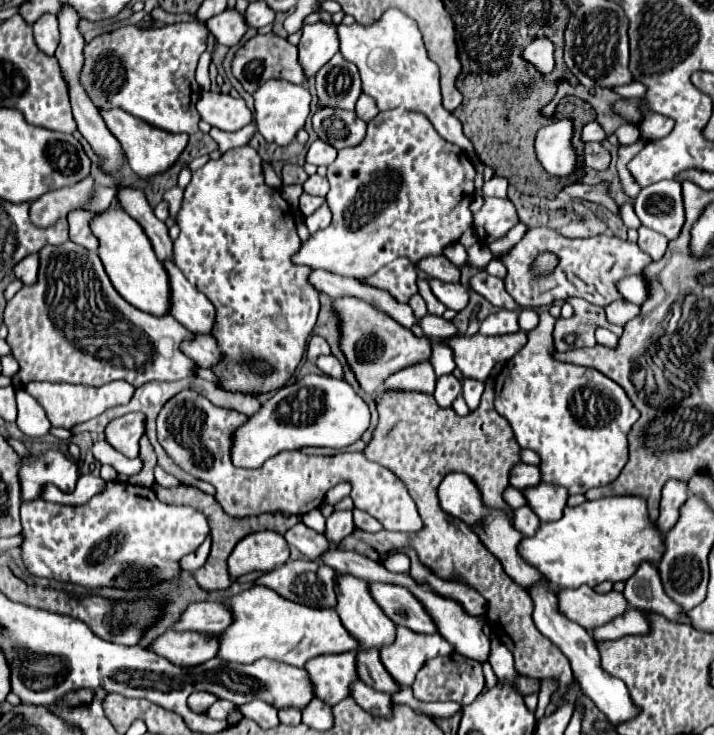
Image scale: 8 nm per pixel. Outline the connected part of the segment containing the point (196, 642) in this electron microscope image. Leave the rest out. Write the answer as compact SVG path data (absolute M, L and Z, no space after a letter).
M167 631L153 645L153 651L167 655L171 663L191 667L213 659L219 651L217 635L197 631Z

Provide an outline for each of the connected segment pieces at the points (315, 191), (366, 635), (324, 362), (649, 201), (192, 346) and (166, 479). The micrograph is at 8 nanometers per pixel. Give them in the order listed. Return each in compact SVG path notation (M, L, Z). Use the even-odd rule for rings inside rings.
M315 173L315 175L311 175L311 177L303 183L303 189L305 189L305 193L309 193L309 195L325 197L327 191L329 191L329 183L327 183L325 177L321 177L321 175Z
M337 573L335 575L335 593L337 593L337 605L335 611L341 617L343 627L361 643L361 649L365 647L383 647L393 643L395 639L395 623L383 615L381 607L375 603L369 591L369 581L357 579L349 573Z
M321 355L321 359L317 359L315 365L317 365L325 375L337 377L337 379L341 377L341 379L343 379L343 367L341 367L341 363L337 361L335 355Z
M675 179L641 189L633 207L645 227L663 233L667 239L675 239L685 223L681 183Z
M197 333L191 341L181 341L179 349L181 349L183 355L187 355L199 367L205 367L205 369L209 369L219 359L219 355L217 355L217 341L211 335Z
M157 465L157 467L155 467L155 483L161 485L161 487L175 487L179 481L177 481L171 473L163 471L163 469Z

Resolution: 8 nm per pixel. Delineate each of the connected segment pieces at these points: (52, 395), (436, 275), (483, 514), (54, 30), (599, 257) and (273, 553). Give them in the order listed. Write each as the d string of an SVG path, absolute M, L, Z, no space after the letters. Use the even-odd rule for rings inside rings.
M117 381L103 387L85 387L85 385L69 385L69 383L29 383L25 391L29 391L37 399L37 403L43 405L47 419L51 421L53 427L71 429L77 423L83 423L101 415L109 407L125 405L133 397L135 389L129 387L129 383Z
M433 255L433 257L427 257L427 259L421 259L417 263L419 269L423 269L429 277L433 279L439 279L439 281L453 281L457 283L459 281L459 267L453 265L447 257L443 255Z
M449 473L443 483L439 485L439 501L441 501L441 509L445 513L449 513L455 519L461 519L463 523L467 523L477 537L481 539L481 543L501 561L505 573L511 575L511 579L523 587L529 587L529 583L537 583L537 579L541 579L541 573L531 567L529 563L525 563L525 559L519 555L519 543L521 543L521 535L517 535L517 531L513 531L513 525L509 521L509 517L505 515L505 511L501 509L493 509L487 507L481 499L481 491L479 487L473 483L473 479L465 473Z
M43 15L35 25L33 25L33 35L35 35L35 43L37 47L53 57L55 49L59 45L59 27L57 27L57 19L53 15Z
M529 227L523 239L501 261L507 267L505 287L521 307L543 307L559 301L563 303L569 297L581 297L593 305L605 307L621 297L617 295L615 287L617 279L637 275L641 267L649 265L651 257L643 253L637 243L623 241L619 237L595 235L587 239L567 239L551 227ZM543 251L553 253L559 261L551 273L535 275L533 263Z
M259 531L247 535L227 561L231 581L251 571L273 571L289 559L287 541L275 531Z

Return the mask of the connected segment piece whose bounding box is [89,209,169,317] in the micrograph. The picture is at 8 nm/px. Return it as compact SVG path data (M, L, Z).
M107 209L89 221L93 235L99 239L99 257L105 265L105 271L117 289L117 293L127 299L133 307L151 313L165 315L169 313L169 277L165 275L163 263L157 259L149 237L141 229L141 225L131 219L121 209Z

